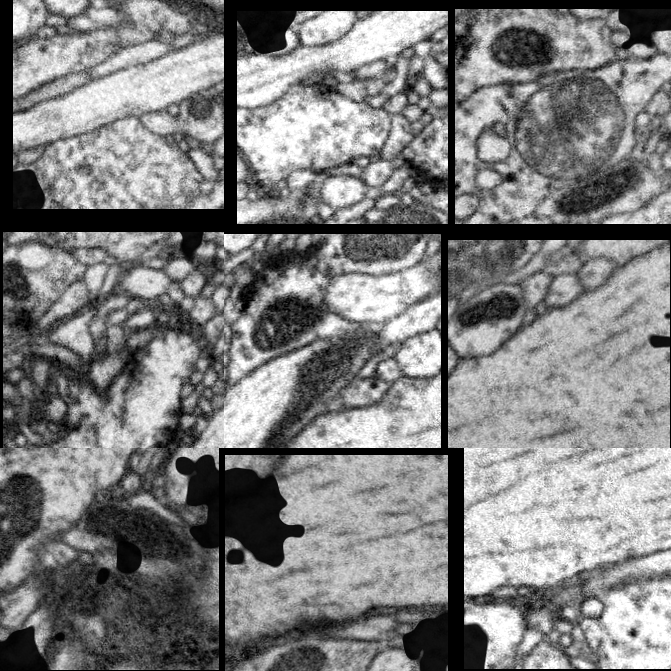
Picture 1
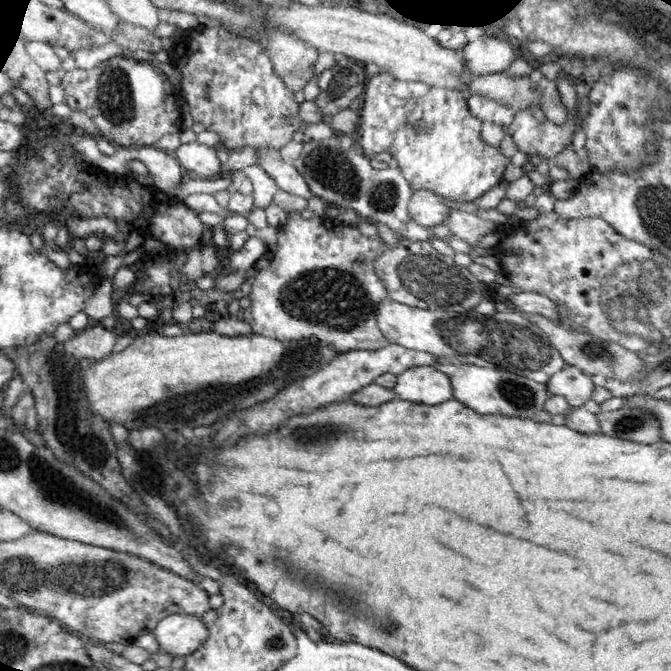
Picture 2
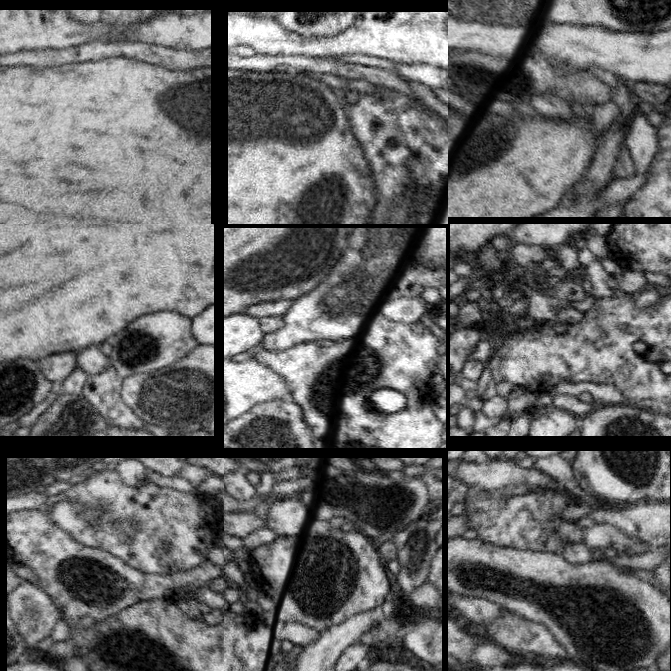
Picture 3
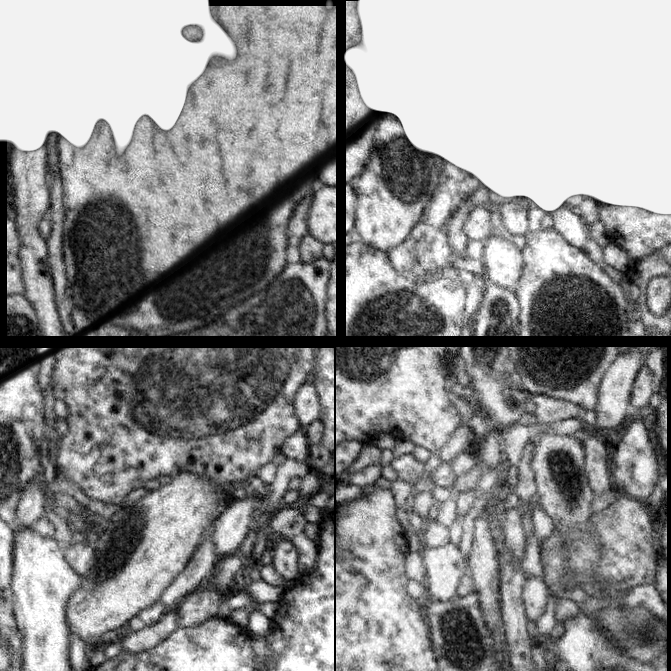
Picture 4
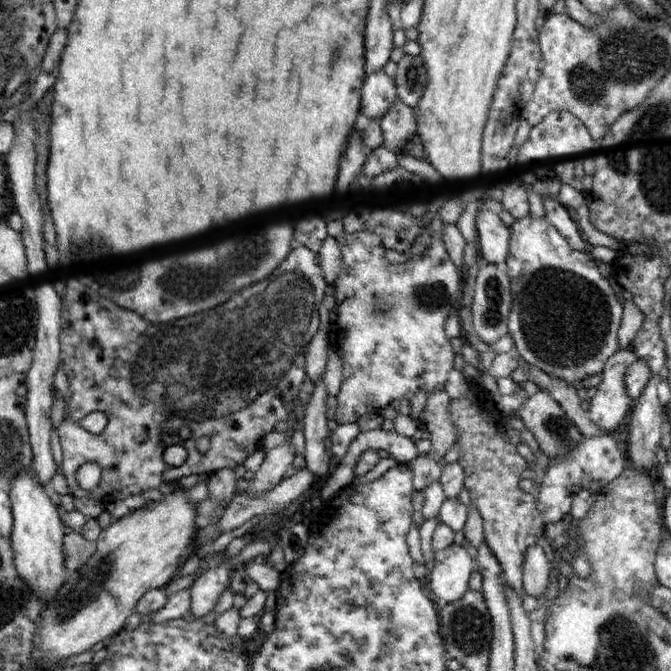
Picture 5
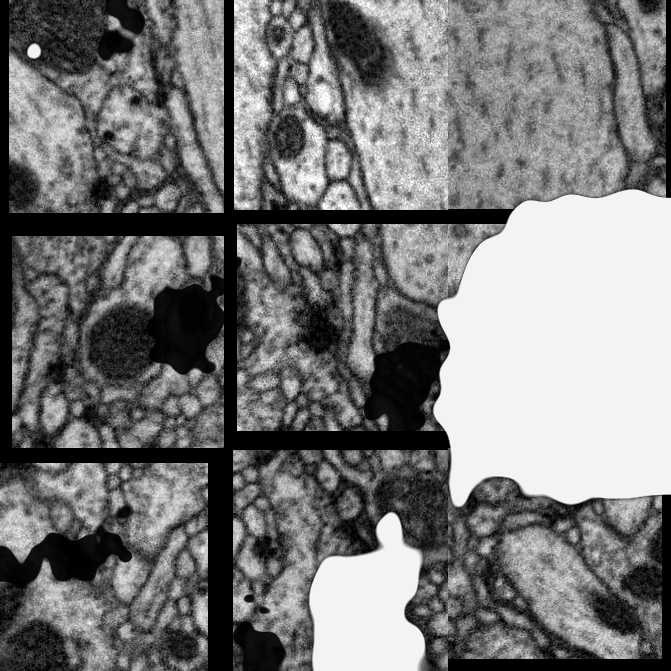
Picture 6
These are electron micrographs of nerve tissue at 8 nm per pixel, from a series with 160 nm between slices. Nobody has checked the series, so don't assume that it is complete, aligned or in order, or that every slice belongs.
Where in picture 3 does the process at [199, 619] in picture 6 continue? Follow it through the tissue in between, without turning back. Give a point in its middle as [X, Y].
[547, 424]

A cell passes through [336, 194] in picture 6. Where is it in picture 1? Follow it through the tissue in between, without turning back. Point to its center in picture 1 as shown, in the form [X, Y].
[425, 355]

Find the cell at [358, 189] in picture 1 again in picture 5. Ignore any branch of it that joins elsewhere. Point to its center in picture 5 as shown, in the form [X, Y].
[491, 232]

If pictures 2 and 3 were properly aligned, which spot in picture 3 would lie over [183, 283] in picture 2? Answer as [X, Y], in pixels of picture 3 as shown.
[501, 309]

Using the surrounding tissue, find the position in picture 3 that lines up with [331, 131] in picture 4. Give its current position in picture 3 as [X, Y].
[91, 301]

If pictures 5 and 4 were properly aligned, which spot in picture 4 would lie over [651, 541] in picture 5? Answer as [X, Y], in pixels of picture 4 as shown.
[646, 556]

